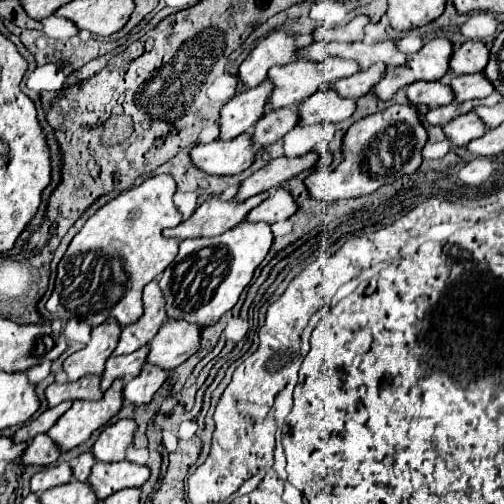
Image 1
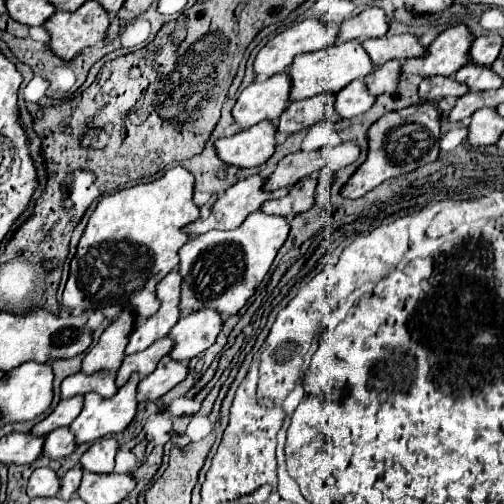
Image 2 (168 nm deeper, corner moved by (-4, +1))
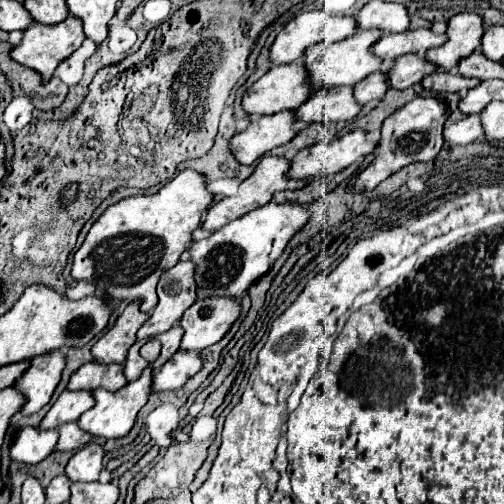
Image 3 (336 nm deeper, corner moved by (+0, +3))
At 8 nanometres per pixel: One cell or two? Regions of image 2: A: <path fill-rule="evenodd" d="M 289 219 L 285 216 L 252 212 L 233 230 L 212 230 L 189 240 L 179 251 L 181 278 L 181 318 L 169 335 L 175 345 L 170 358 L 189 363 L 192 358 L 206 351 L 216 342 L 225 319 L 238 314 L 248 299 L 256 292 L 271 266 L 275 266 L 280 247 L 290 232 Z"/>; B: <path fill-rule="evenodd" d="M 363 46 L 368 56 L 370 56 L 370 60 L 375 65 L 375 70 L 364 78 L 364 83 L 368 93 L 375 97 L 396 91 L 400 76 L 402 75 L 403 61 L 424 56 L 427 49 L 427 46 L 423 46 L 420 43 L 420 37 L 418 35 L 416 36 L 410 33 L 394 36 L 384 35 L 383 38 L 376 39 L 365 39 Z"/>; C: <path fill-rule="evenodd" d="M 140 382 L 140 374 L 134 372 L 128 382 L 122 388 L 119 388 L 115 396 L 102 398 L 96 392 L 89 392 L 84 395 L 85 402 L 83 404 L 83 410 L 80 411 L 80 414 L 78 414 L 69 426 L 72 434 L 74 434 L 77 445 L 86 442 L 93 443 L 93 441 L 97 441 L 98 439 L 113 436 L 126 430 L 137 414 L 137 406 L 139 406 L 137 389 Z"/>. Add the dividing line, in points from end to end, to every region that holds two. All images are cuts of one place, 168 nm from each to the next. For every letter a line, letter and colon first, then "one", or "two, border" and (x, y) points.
A: two, border (181, 315), (203, 307), (210, 307), (215, 309), (224, 319)
B: two, border (402, 61), (395, 58), (388, 59), (375, 67)
C: one

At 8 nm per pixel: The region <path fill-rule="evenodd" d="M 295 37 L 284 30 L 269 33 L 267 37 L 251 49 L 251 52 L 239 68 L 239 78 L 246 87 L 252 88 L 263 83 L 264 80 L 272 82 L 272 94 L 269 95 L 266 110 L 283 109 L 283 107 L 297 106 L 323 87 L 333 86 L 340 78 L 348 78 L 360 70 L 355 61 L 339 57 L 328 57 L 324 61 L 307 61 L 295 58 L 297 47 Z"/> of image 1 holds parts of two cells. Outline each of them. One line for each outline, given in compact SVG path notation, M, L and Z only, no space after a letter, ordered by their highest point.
M284 30L269 33L251 49L239 68L239 78L246 87L252 88L267 80L271 67L294 62L297 47L295 37Z
M328 57L324 61L307 61L297 59L294 62L282 66L271 67L267 74L267 80L272 82L272 94L269 95L266 110L283 109L283 107L297 106L323 87L333 86L340 78L348 78L355 75L360 66L355 61L339 57Z

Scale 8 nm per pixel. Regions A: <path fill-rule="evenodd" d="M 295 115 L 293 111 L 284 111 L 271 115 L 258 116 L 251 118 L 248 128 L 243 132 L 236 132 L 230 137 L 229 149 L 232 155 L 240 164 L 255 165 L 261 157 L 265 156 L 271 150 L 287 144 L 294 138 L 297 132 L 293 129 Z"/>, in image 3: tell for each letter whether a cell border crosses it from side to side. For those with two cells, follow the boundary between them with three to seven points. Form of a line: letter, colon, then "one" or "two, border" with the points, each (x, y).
A: one

